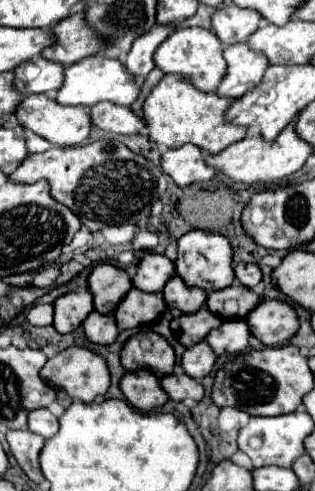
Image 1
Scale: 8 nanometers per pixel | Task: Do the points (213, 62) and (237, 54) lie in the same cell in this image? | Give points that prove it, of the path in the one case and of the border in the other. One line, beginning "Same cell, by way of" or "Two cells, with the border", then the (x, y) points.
Two cells, with the border (216, 92), (217, 88), (221, 85), (222, 79), (225, 78), (226, 74), (226, 60), (223, 56), (223, 50), (225, 46)

